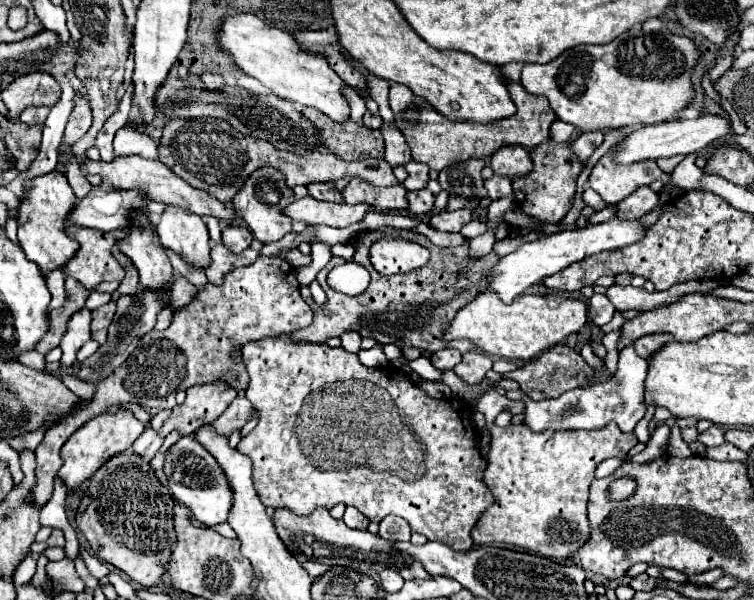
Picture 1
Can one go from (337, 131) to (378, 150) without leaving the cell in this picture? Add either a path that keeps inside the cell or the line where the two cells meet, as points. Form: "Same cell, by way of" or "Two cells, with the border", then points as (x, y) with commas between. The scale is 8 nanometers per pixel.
Same cell, by way of (351, 136)

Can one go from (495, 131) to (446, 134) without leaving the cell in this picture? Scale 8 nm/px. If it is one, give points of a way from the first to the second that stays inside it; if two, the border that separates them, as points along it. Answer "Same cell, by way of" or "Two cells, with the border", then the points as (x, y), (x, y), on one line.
Same cell, by way of (470, 133)

